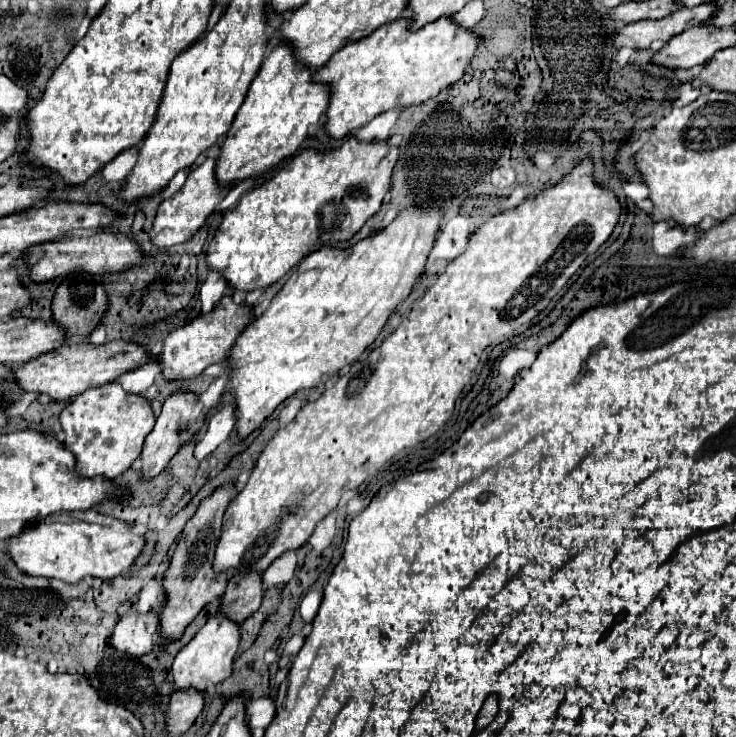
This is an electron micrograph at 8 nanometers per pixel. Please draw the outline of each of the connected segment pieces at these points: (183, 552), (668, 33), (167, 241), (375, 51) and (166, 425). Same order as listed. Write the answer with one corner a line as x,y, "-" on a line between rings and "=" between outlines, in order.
225,483
217,487
209,497
201,501
197,513
189,519
189,523
185,525
179,537
177,549
171,557
171,565
163,577
163,587
167,591
167,605
161,613
161,633
165,639
179,639
185,627
197,617
197,613
207,603
221,599
221,595
225,593
231,571
221,571
221,573
213,571
213,555
215,555
217,539
221,537
223,515
235,495
237,495
235,483
=
703,3
701,7
681,7
679,11
663,17
663,19
645,19
637,23
629,23
623,31
617,31
613,35
613,43
617,47
663,47
673,35
679,35
685,31
685,27
693,27
697,23
703,23
705,19
713,17
713,11
717,11
717,3
=
207,157
201,165
197,165
189,171
185,185
159,205
155,223
153,223
151,233
149,233
153,245
167,249
167,247
173,247
179,243
187,243
205,225
205,221
209,219
213,209
225,199
225,195
229,191
231,191
231,185
225,187
215,177
215,159
=
399,17
371,35
347,43
313,75
313,79
329,83
333,91
327,109
327,133
341,139
383,111
435,97
465,75
479,41
481,37
473,29
459,25
455,19
437,19
437,23
421,27
421,31
409,31
409,19
=
187,389
177,391
177,393
173,393
173,395
169,395
169,397
165,399
163,411
161,411
161,415
157,417
155,427
153,427
153,431
147,435
145,445
143,445
141,457
143,457
143,475
145,475
145,479
151,479
151,477
159,475
159,473
169,465
169,461
173,459
173,455
175,455
185,443
189,443
189,441
195,437
195,433
203,427
203,421
205,421
205,417
203,417
203,405
201,405
197,399
199,399
197,393
191,393
191,391
187,391

